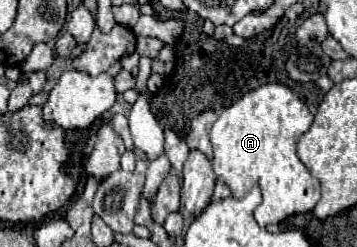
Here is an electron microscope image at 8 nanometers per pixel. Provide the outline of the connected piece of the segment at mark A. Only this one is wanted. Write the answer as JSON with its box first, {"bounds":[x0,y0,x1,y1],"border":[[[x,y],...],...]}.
{"bounds":[211,84,321,226],"border":[[[263,84],[251,92],[247,92],[243,98],[239,98],[235,104],[225,108],[217,122],[211,128],[211,144],[213,144],[213,170],[221,182],[229,186],[233,196],[243,196],[253,184],[259,184],[263,202],[255,208],[255,220],[259,226],[277,224],[285,220],[291,214],[309,212],[315,208],[315,204],[321,198],[319,182],[311,176],[307,166],[297,156],[297,140],[311,128],[313,114],[305,106],[305,102],[299,100],[287,86],[283,84]]]}

